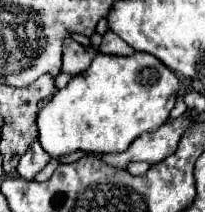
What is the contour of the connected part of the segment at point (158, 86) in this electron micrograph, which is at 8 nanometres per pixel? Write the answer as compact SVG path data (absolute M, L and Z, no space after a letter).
M134 53L130 57L96 55L88 71L76 75L64 89L58 89L52 99L38 113L40 145L52 157L60 157L74 151L86 153L122 153L142 133L156 131L170 117L178 93L176 75L150 53Z

